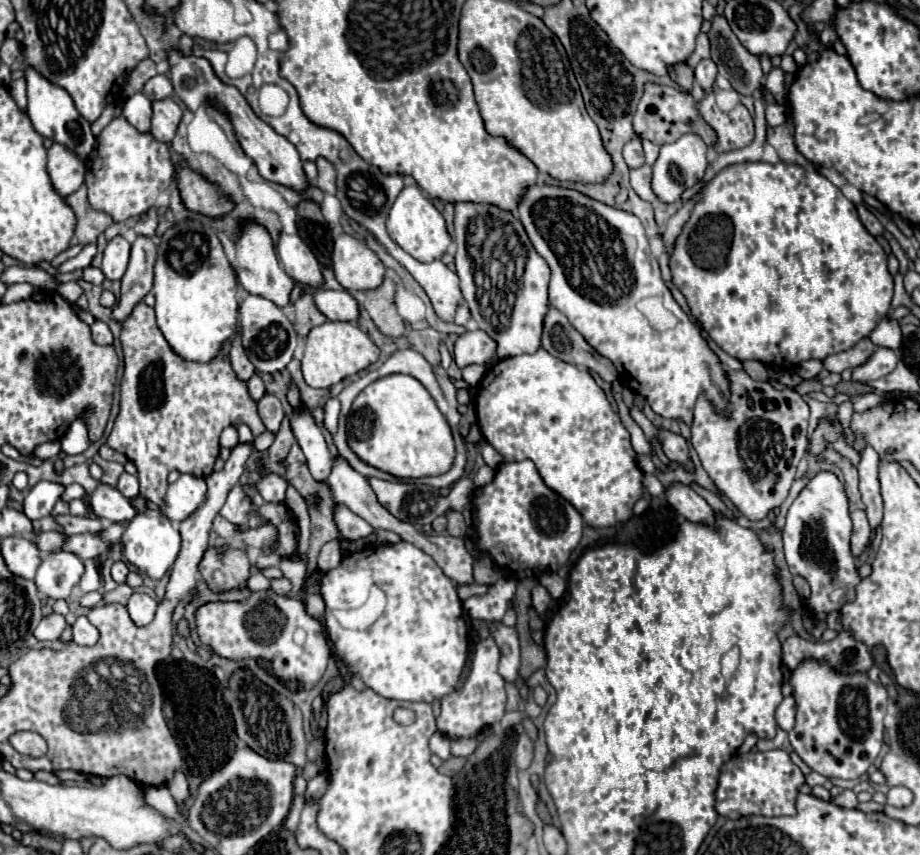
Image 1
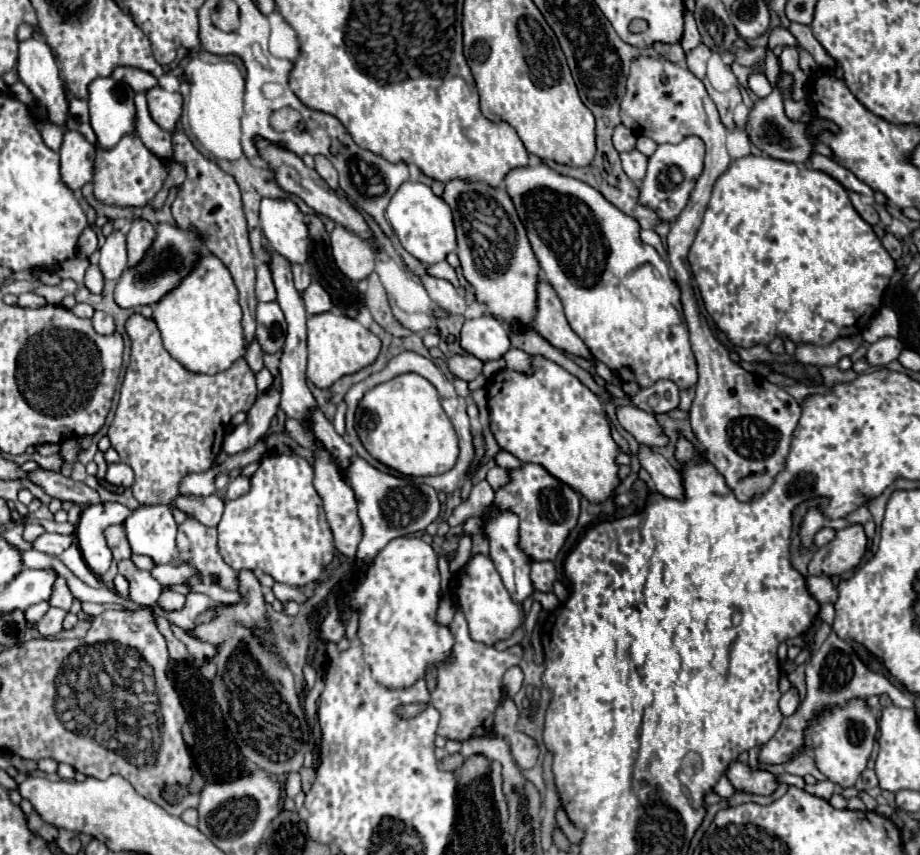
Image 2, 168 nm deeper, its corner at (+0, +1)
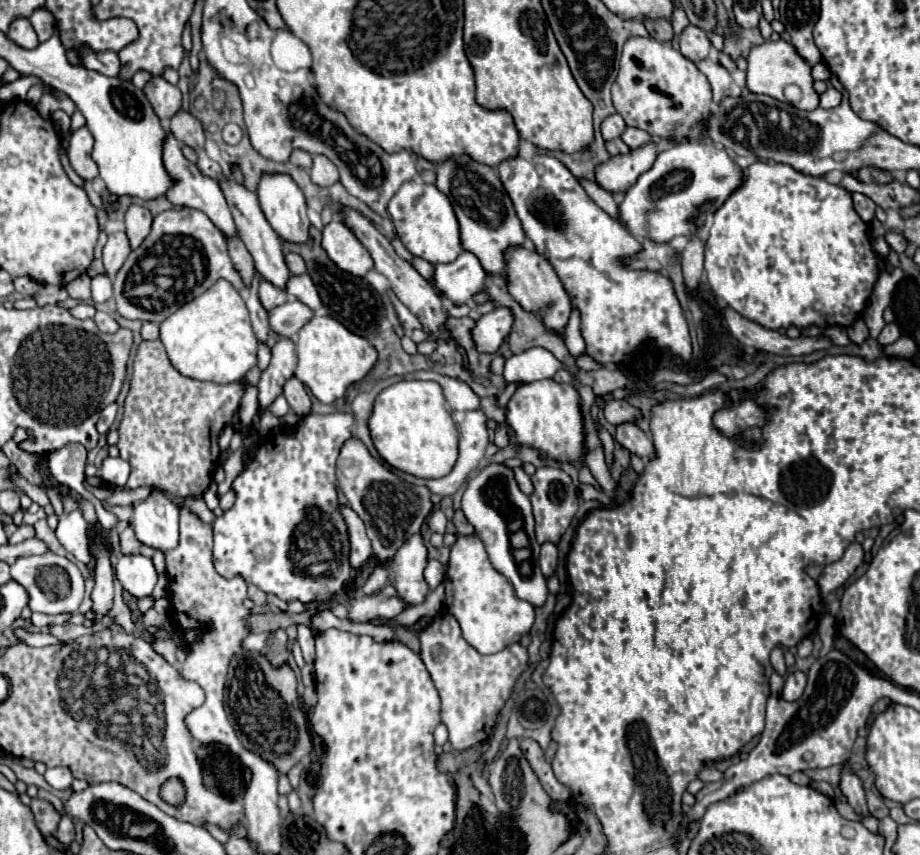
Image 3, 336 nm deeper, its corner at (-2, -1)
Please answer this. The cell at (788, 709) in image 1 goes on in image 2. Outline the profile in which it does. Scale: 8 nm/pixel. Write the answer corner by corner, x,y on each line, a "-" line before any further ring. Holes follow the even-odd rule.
790,687
790,691
784,693
782,699
780,699
780,713
782,713
784,717
790,717
790,715
794,715
794,711
798,709
798,705
800,705
798,691
796,691
794,687

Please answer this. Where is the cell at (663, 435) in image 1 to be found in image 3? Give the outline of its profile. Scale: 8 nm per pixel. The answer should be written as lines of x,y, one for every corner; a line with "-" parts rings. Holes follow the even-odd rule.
612,397
604,399
604,417
612,425
620,425
620,421
636,421
640,411
626,401
616,401

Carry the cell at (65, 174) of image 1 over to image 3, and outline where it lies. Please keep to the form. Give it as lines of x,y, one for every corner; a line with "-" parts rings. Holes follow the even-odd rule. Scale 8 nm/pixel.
88,127
78,129
72,139
70,139
70,149
68,149
68,159
70,165
74,167
74,171
82,177
82,179
94,179
98,175
96,163
92,161
90,153
92,153
92,133
88,131

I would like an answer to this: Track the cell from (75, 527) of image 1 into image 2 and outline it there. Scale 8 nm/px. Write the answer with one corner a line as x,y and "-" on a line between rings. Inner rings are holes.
110,525
106,531
104,531
104,537
106,537
106,543
114,555
116,561
120,559
130,559
132,551
130,551
130,545
126,541
126,533
124,533
124,527
122,525

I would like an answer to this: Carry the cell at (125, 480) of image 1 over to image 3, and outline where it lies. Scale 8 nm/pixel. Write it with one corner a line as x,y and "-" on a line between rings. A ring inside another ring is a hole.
106,457
102,461
102,467
98,471
102,481
106,481
112,487
122,487
130,475
130,465
122,457

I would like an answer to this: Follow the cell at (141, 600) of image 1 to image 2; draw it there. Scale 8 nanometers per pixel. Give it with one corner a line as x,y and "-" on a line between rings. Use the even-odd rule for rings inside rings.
130,559
118,561
118,572
130,581
130,601
136,605
154,605
162,593
162,585
148,571
138,571

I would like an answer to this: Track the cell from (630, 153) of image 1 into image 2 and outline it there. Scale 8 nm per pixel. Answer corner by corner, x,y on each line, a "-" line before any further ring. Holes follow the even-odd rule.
618,125
614,129
612,141
614,141
614,147
618,153
630,153
636,149
636,135
634,135
634,131
626,129
624,125

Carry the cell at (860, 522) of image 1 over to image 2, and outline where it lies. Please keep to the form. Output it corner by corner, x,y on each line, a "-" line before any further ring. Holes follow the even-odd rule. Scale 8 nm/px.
860,523
836,531
836,537
820,547
808,563
808,575
842,575
856,567
866,551
868,537

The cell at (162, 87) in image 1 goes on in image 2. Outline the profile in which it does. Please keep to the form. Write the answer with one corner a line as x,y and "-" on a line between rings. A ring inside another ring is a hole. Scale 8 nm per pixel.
118,67
114,71
112,79
128,83
136,93
148,93
150,89
158,87
158,79
154,75
150,75
148,71
142,71
142,69
134,69
134,67

